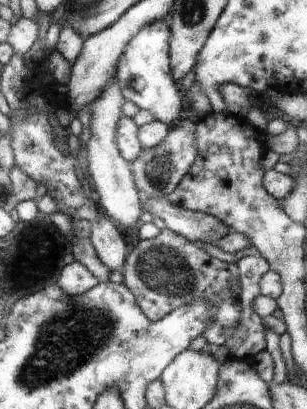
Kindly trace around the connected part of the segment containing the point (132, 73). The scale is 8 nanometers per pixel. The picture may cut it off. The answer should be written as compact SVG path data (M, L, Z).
M169 18L146 23L127 43L117 62L116 81L119 82L126 101L132 101L139 109L151 112L158 121L170 127L180 120L182 98L171 75L169 44L171 30Z

